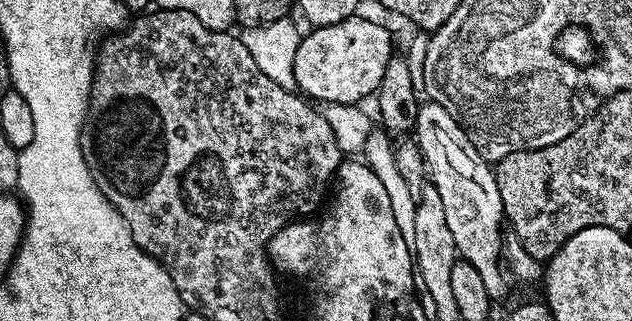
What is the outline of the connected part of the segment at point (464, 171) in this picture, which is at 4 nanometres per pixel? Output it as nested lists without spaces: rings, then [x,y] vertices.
[[[421,102],[414,141],[420,146],[427,178],[431,186],[438,189],[438,197],[442,197],[446,226],[454,236],[459,258],[478,269],[482,282],[486,284],[486,293],[494,301],[500,301],[508,291],[510,275],[502,258],[502,248],[506,243],[506,238],[500,232],[504,206],[498,193],[495,170],[480,156],[460,120],[446,113],[446,109],[437,103]]]

